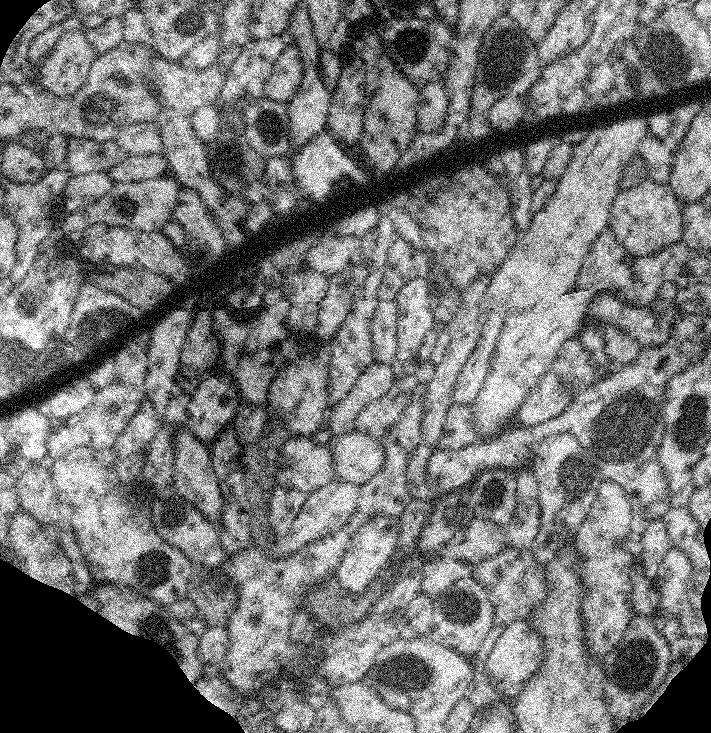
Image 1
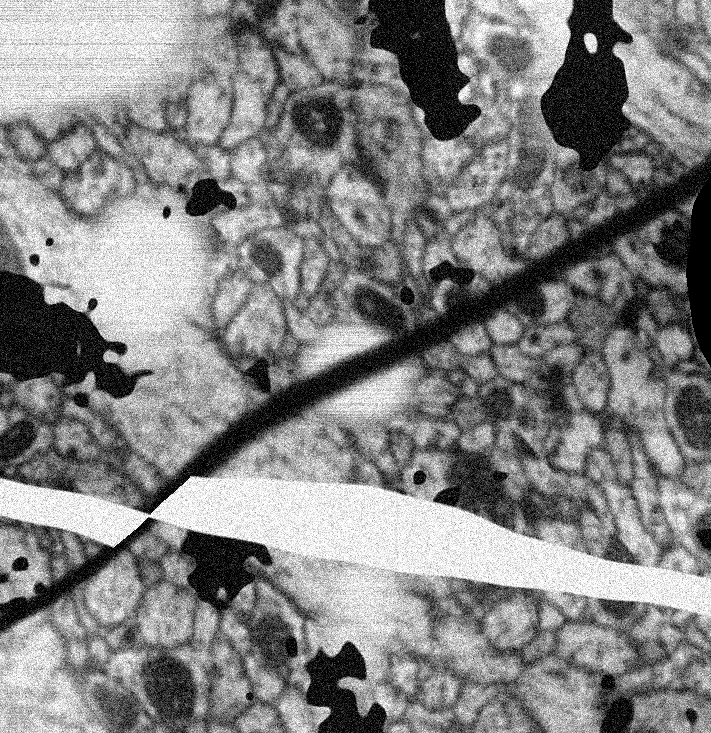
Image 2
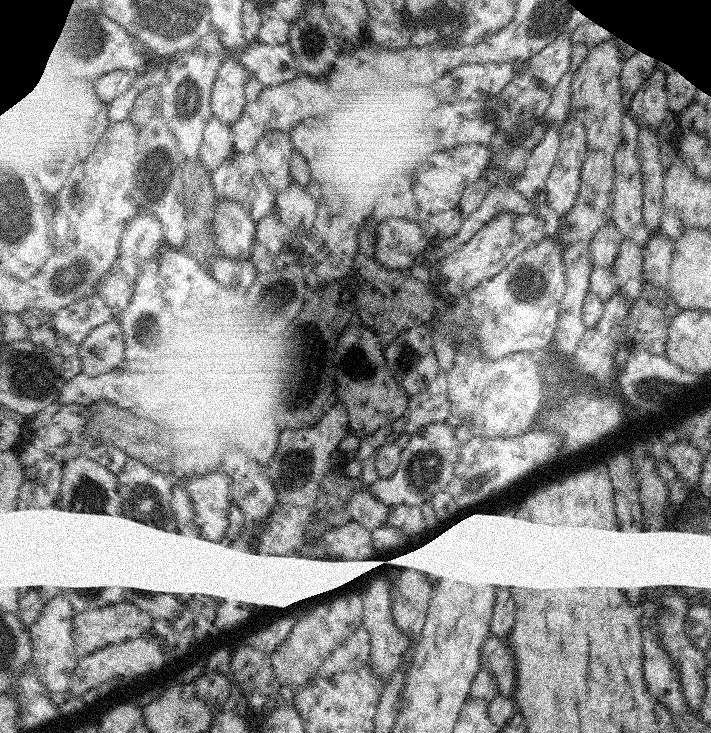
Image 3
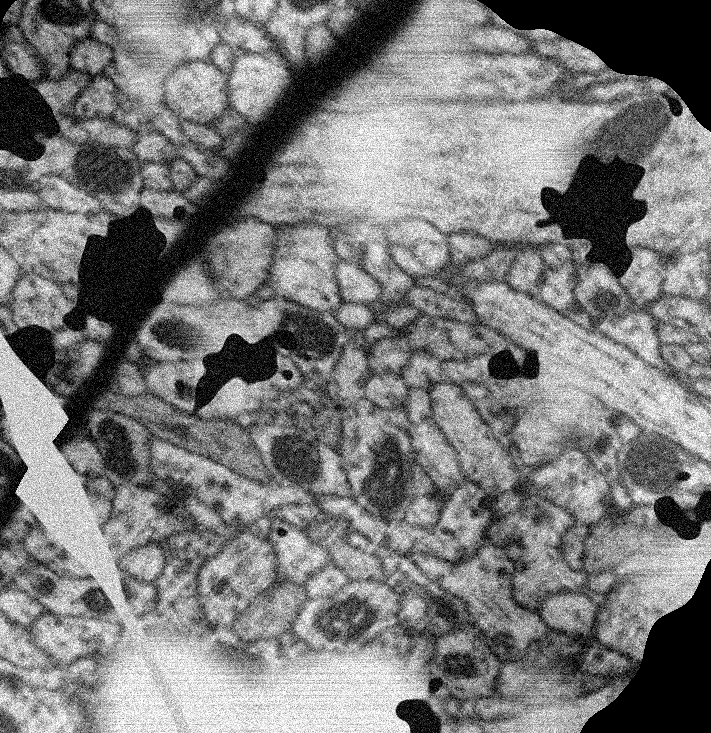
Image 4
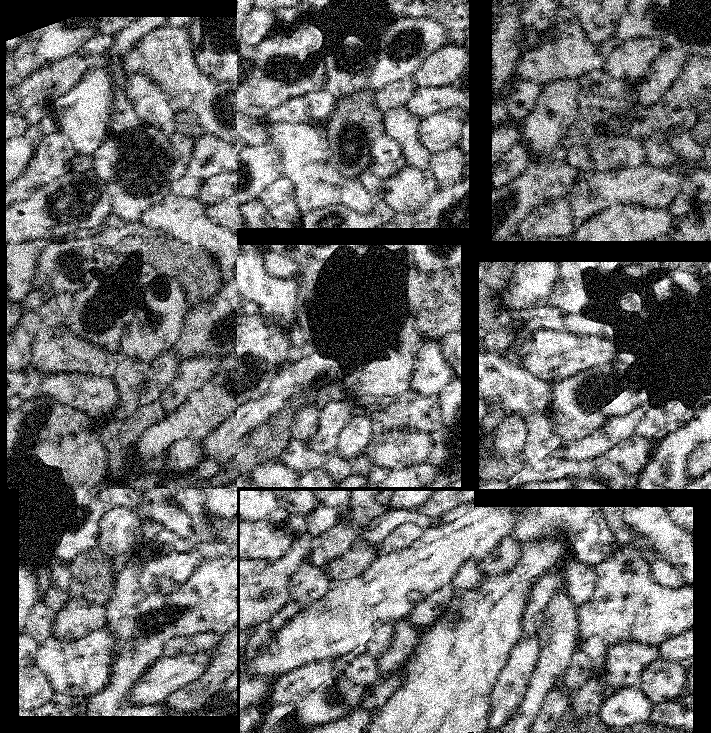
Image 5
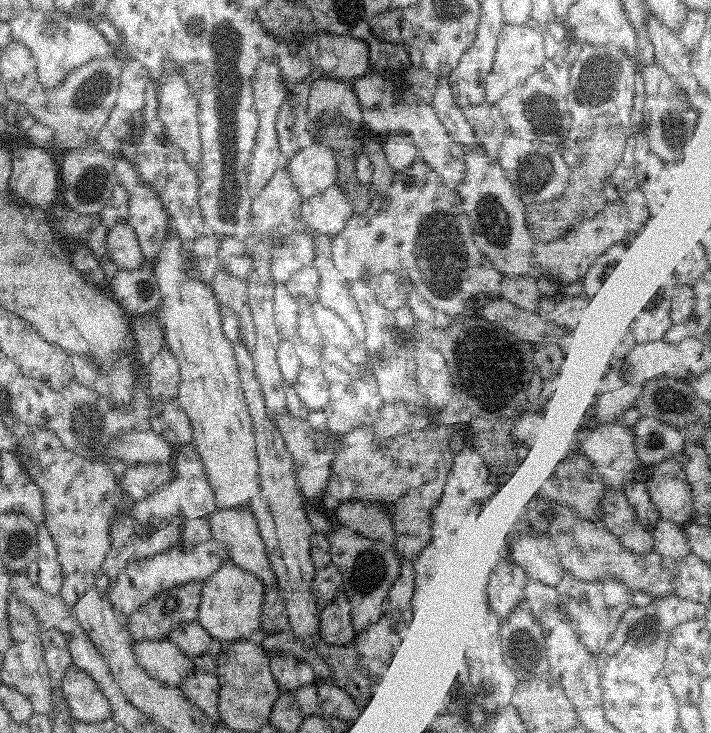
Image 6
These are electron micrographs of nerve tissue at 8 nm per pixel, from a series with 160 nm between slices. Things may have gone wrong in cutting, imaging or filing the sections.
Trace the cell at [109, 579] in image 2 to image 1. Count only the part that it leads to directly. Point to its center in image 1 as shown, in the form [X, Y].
[641, 220]

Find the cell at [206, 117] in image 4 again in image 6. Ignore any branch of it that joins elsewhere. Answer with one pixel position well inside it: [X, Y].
[248, 690]

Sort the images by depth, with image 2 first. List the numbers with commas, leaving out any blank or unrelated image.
2, 4, 3, 5, 6, 1

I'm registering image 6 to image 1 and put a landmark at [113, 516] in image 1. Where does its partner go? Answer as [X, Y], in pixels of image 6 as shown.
[402, 11]

